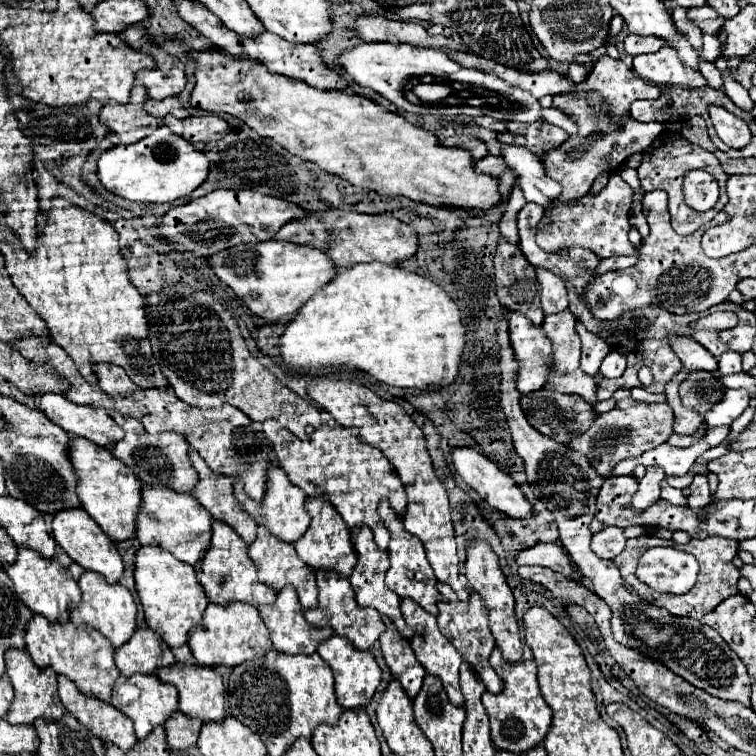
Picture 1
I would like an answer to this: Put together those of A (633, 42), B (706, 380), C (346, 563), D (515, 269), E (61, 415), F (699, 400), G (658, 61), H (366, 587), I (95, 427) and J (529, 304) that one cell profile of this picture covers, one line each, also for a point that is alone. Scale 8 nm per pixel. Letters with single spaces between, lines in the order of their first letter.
A
B F
C
D J
E I
G
H

